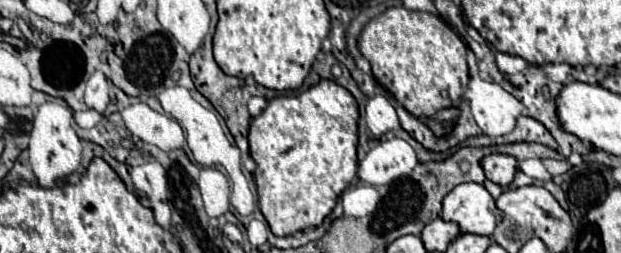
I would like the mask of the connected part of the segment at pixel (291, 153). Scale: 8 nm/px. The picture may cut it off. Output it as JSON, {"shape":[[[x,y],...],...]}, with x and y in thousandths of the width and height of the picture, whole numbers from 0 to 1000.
{"shape":[[[530,312],[514,320],[491,368],[443,383],[417,462],[404,470],[401,573],[404,621],[414,644],[407,700],[417,763],[417,826],[446,937],[462,937],[491,897],[517,889],[517,874],[536,834],[549,755],[575,692],[575,470],[578,439],[568,375]]]}

